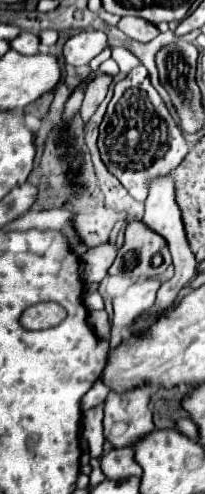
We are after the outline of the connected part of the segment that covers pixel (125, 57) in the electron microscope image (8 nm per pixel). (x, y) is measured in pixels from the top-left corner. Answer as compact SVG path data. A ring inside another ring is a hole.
M112 47L112 59L118 63L120 75L128 75L130 69L140 63L126 47Z

